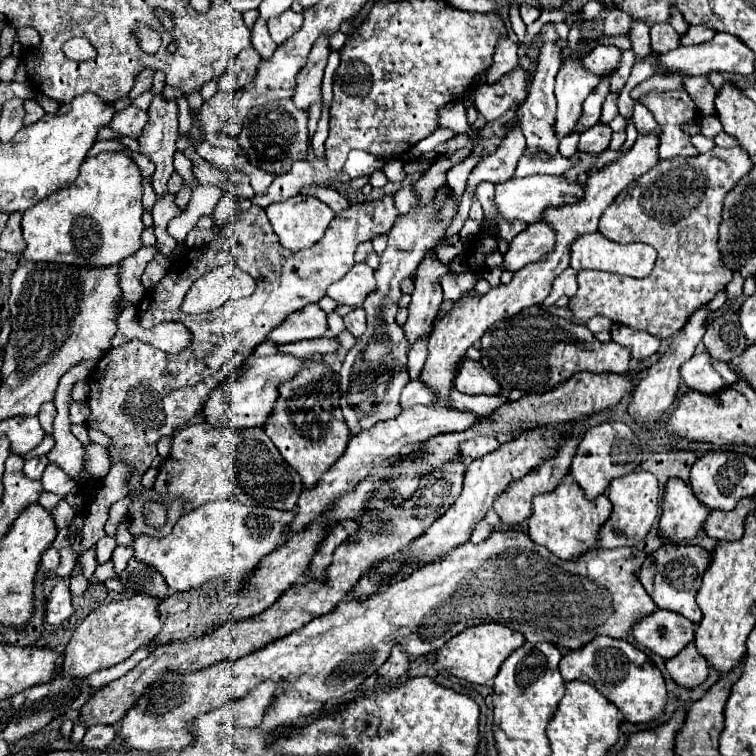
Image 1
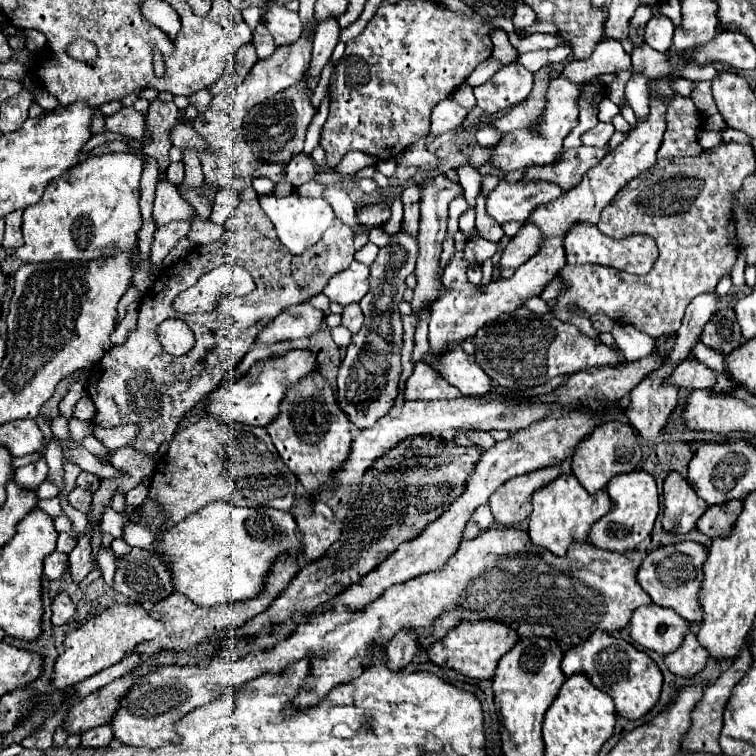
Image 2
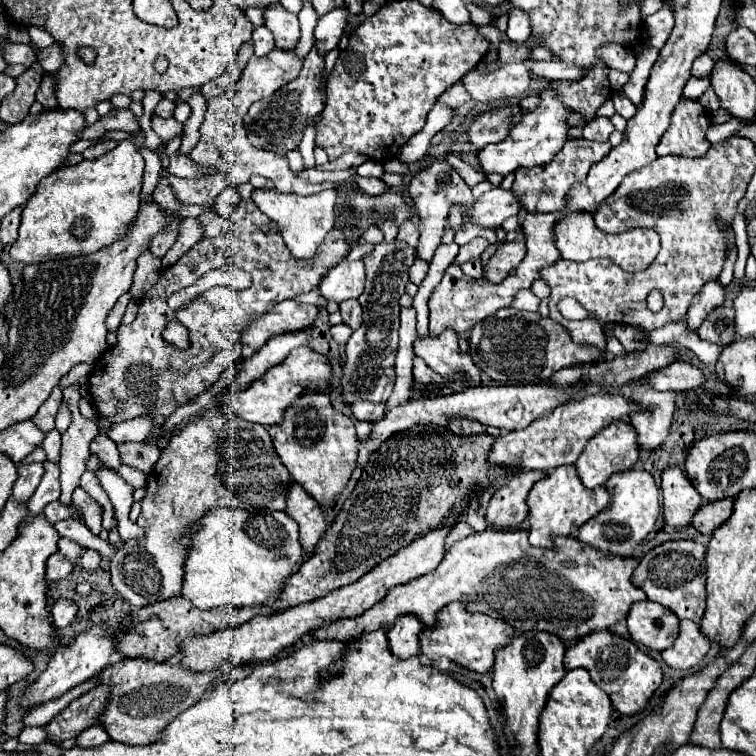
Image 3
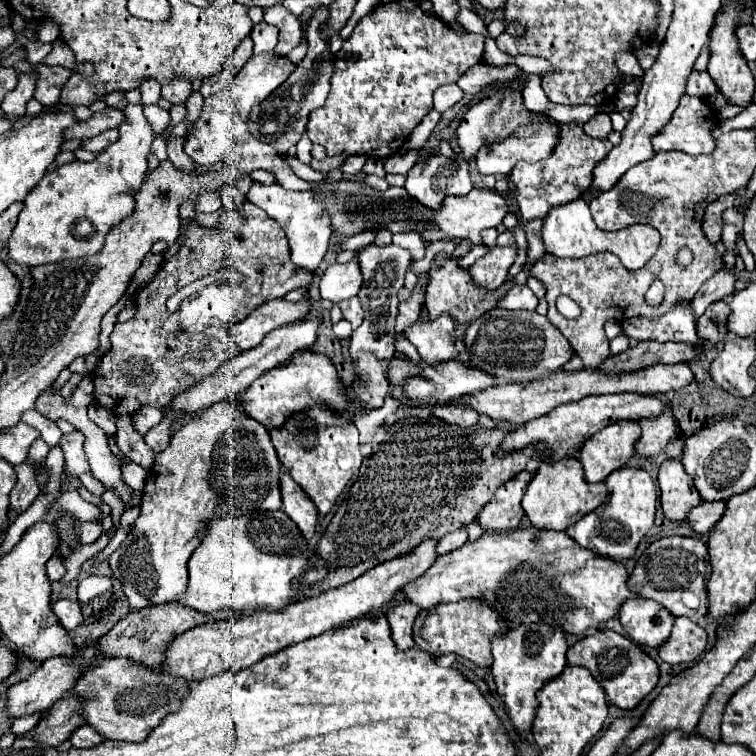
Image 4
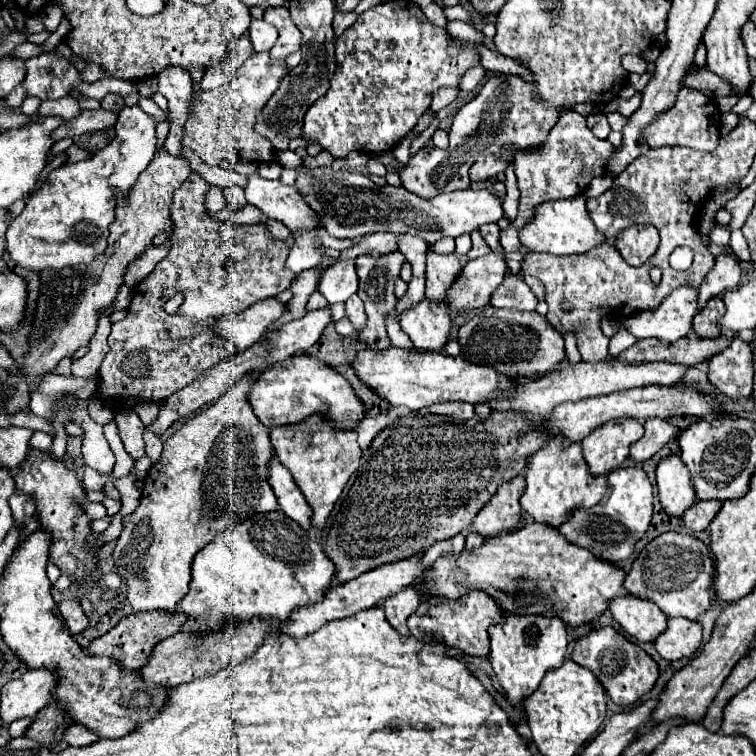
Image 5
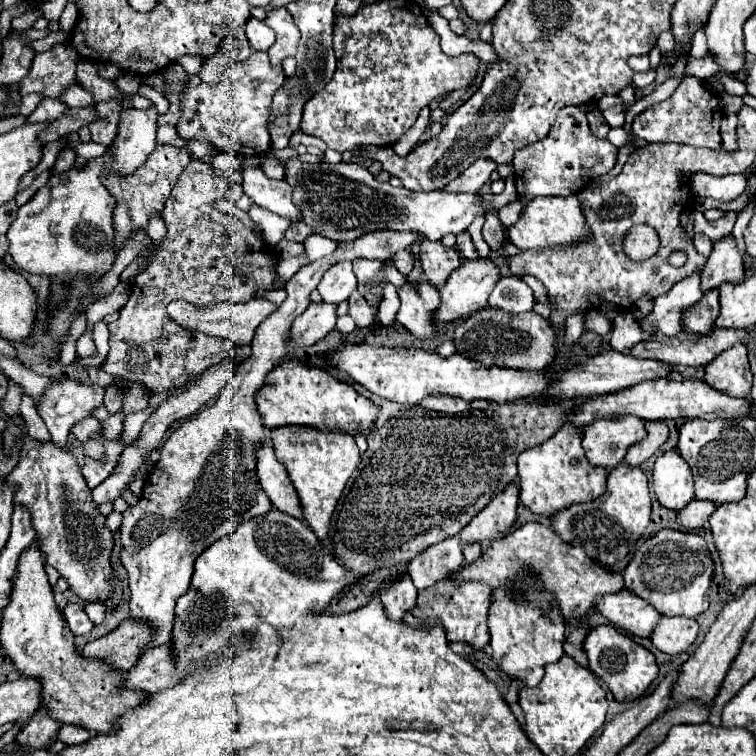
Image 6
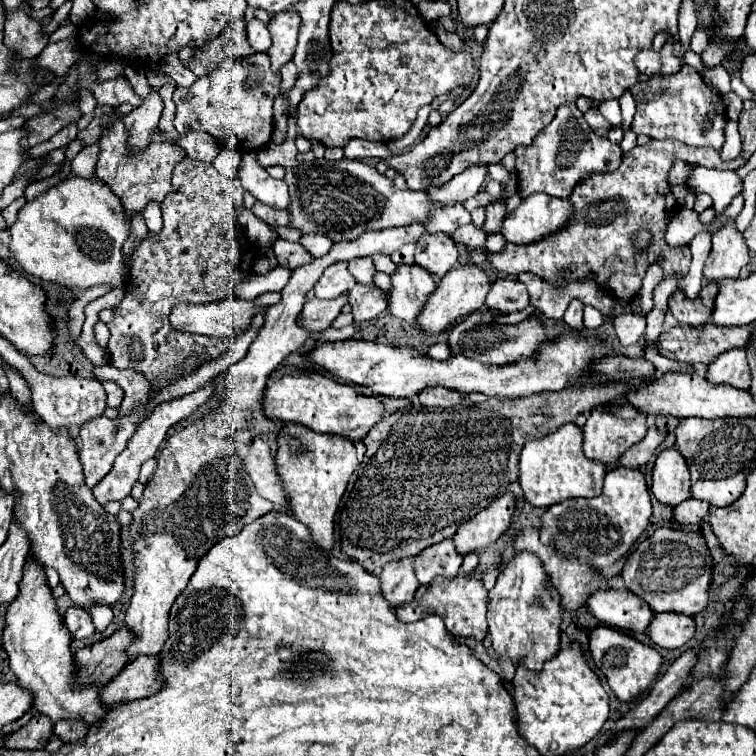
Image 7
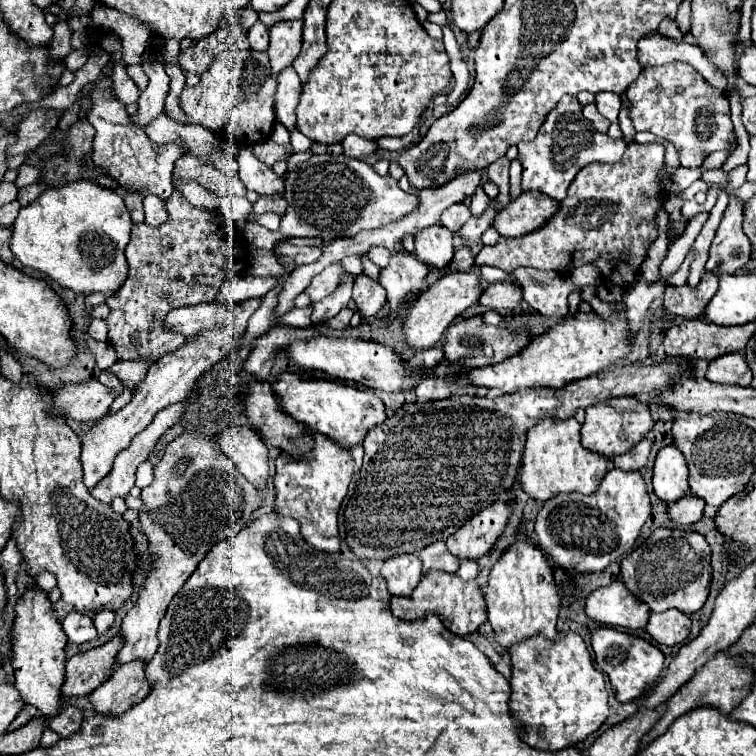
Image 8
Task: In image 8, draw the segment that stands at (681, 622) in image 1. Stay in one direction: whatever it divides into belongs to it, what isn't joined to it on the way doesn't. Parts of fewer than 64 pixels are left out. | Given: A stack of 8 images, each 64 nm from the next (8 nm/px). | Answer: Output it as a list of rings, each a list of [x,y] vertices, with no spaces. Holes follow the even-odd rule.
[[[614,580],[608,586],[600,586],[586,598],[586,614],[602,624],[620,626],[628,630],[644,628],[648,622],[648,606],[628,592],[624,582]]]

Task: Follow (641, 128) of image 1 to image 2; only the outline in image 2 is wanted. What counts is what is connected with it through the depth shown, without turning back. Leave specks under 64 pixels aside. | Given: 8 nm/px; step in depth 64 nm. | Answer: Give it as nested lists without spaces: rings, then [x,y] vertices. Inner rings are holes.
[[[634,72],[632,78],[626,82],[626,100],[636,112],[636,118],[644,118],[648,114],[648,78],[642,76],[642,72]]]

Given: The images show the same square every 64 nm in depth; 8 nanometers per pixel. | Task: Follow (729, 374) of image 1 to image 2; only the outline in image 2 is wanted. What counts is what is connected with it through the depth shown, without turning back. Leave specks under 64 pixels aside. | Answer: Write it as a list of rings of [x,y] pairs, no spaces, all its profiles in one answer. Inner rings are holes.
[[[698,342],[692,348],[692,354],[696,360],[704,362],[708,368],[712,368],[716,372],[724,372],[724,354],[716,354],[716,350],[712,350],[710,346],[704,346],[702,342]]]

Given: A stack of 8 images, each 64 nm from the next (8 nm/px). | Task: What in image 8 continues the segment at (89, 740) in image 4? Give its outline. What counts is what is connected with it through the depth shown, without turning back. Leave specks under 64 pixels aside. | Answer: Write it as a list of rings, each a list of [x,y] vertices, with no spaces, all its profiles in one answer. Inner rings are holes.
[[[66,706],[64,710],[60,710],[60,714],[56,718],[52,718],[50,728],[56,734],[60,734],[62,738],[66,738],[66,736],[80,730],[82,718],[84,718],[84,714],[82,714],[82,710],[78,706]]]

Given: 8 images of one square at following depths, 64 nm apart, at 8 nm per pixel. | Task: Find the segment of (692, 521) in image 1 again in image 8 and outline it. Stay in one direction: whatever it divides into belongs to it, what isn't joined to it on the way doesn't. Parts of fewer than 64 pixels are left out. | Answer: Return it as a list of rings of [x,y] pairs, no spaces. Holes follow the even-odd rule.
[[[674,444],[664,446],[654,462],[654,494],[664,502],[676,502],[688,494],[688,466]]]

